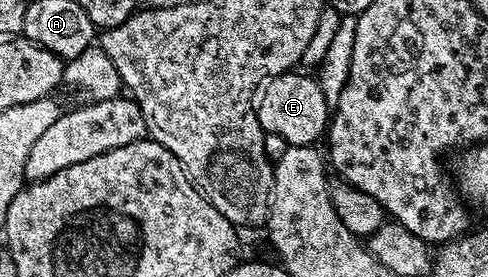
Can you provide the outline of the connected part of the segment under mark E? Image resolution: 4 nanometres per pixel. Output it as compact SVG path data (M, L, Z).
M299 72L279 74L262 87L261 93L257 98L259 123L264 134L281 136L281 140L285 140L288 146L315 146L318 143L318 138L320 141L327 132L329 125L329 99L326 94L321 92L318 81L312 75L310 78L307 74L295 73Z

